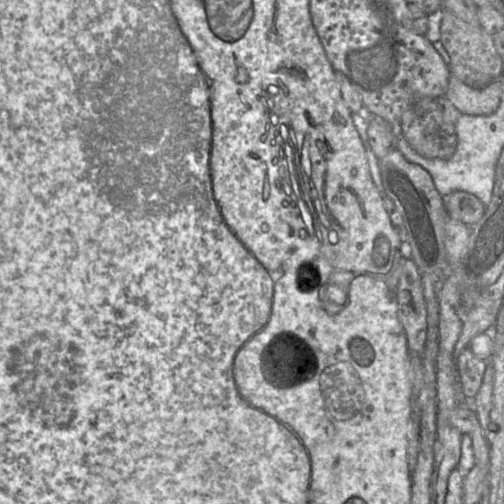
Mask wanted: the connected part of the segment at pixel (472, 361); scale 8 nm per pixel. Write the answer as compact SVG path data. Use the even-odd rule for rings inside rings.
M466 347L457 358L459 387L464 396L475 398L483 382L487 361L478 358Z

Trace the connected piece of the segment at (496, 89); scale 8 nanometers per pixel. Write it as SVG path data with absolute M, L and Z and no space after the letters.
M453 74L449 77L445 96L461 114L487 116L493 114L500 103L501 82L495 80L483 88L473 88Z

